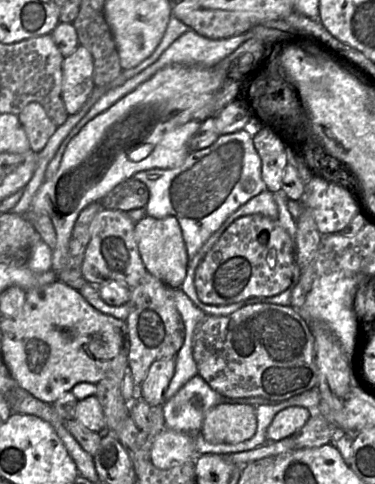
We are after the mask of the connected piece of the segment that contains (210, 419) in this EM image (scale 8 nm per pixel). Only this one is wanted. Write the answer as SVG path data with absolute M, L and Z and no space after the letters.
M224 402L206 411L200 435L211 444L238 444L256 432L255 406Z

